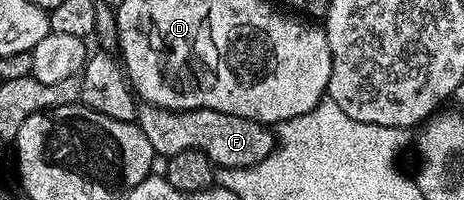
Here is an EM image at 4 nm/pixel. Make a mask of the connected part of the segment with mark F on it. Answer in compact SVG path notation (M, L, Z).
M145 105L139 113L139 124L147 143L151 143L158 158L168 159L181 151L195 151L207 157L215 167L223 169L249 169L258 165L275 148L275 133L260 121L243 119L210 109L156 109Z

